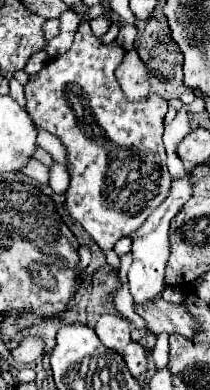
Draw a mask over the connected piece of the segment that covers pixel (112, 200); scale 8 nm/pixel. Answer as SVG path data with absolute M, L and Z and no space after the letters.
M81 22L79 30L73 38L71 50L63 56L49 60L39 74L29 76L25 84L25 98L27 98L27 112L39 128L45 128L53 136L57 136L69 156L69 174L71 186L65 194L67 210L71 216L81 222L81 226L89 232L95 244L105 252L107 264L115 268L119 280L119 256L113 252L117 240L131 236L137 226L145 222L145 218L161 204L165 198L165 190L169 190L169 170L167 170L167 154L161 140L163 134L163 118L167 114L167 102L159 98L145 98L141 102L131 102L123 96L115 80L115 68L121 64L125 50L113 42L103 46L95 34L91 32L89 22Z

